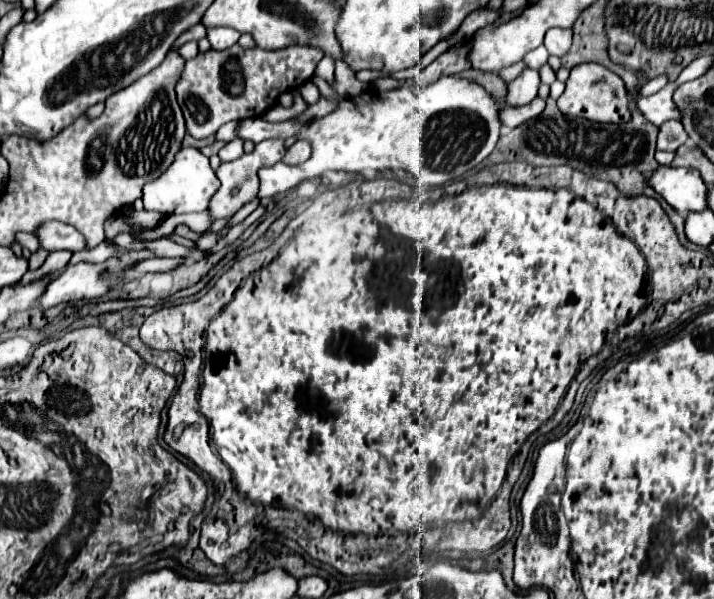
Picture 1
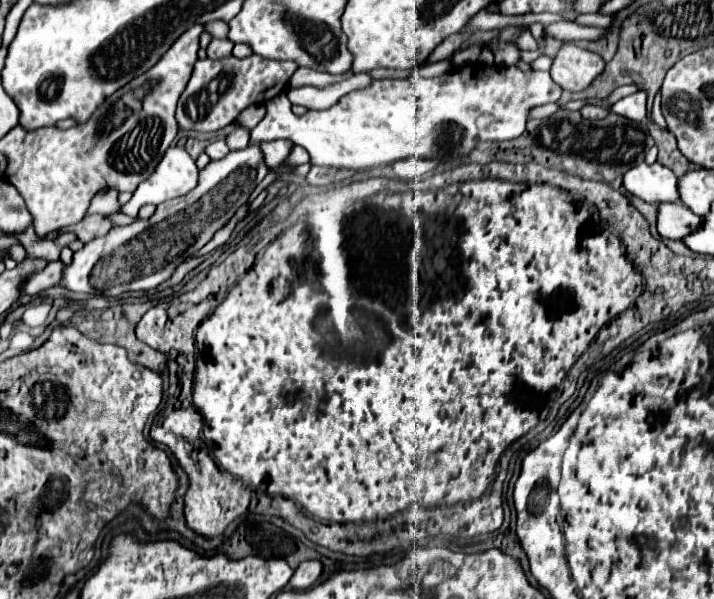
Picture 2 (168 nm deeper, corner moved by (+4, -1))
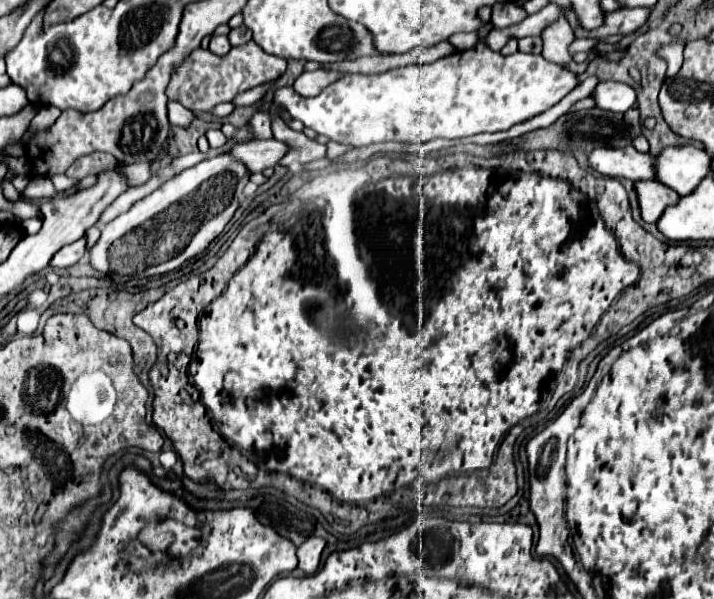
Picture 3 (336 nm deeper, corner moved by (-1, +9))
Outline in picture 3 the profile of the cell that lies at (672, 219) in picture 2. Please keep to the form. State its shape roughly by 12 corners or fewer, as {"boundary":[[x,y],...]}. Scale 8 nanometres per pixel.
{"boundary":[[636,181],[640,215],[656,223],[678,193],[660,181]]}

